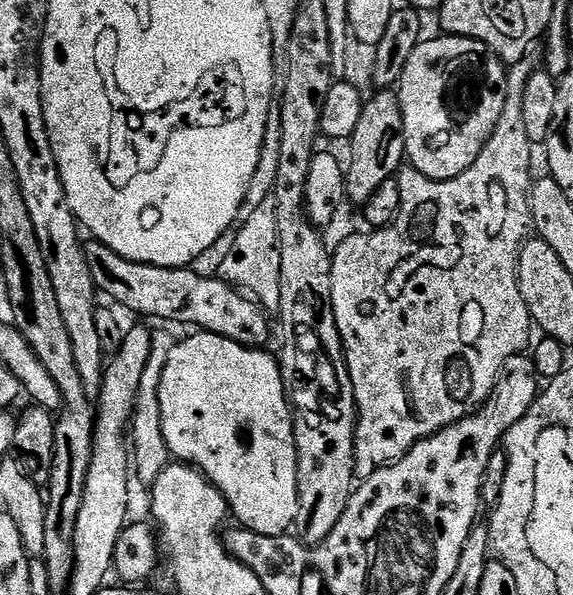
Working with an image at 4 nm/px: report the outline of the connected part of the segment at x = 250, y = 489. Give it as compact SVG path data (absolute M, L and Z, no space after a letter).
M199 331L193 333L193 336L187 338L182 344L181 342L174 346L174 348L170 351L170 357L166 363L163 372L159 375L159 380L161 383L159 385L159 407L161 409L161 416L159 416L159 422L161 424L161 428L164 431L166 445L169 447L169 454L172 456L174 460L188 463L190 467L196 467L198 471L204 472L206 476L208 476L209 480L219 488L222 495L224 495L226 502L229 504L230 510L232 514L235 516L237 514L236 521L242 528L249 528L250 530L254 531L255 533L259 534L267 534L267 535L283 535L289 532L292 532L294 529L293 522L298 522L299 516L302 514L301 510L301 486L299 485L299 481L297 480L297 445L296 445L296 435L297 432L295 430L295 422L293 423L293 417L295 419L295 411L294 408L291 406L291 399L290 396L287 394L287 383L286 380L283 378L283 373L281 377L281 367L279 364L276 363L275 360L272 359L271 356L268 355L268 350L262 348L251 348L247 346L243 346L242 343L231 341L230 338L225 338L222 335L215 334L213 332L206 332L206 331Z

